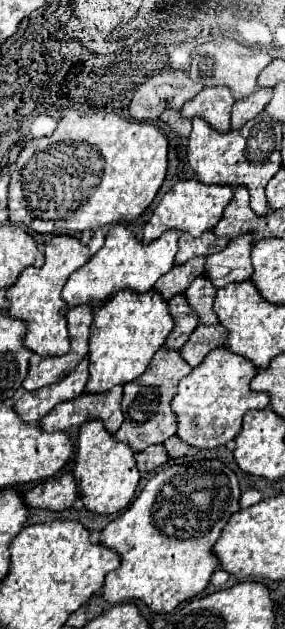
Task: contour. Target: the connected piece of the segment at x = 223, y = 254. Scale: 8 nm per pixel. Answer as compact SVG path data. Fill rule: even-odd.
M237 236L229 246L205 258L205 274L217 288L241 282L251 276L251 236Z

